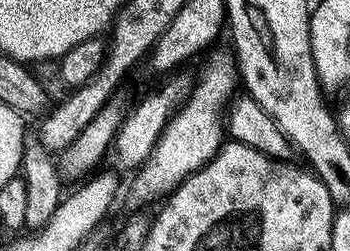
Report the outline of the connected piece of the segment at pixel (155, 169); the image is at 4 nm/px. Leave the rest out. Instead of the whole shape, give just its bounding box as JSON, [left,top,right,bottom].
[132,49,238,200]

